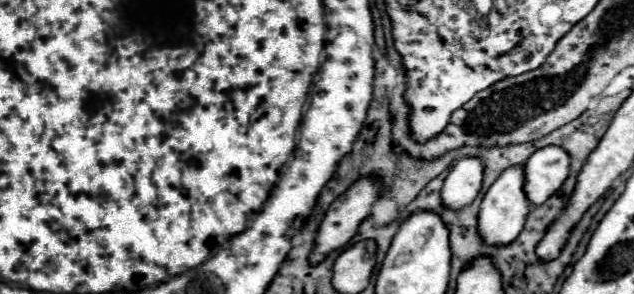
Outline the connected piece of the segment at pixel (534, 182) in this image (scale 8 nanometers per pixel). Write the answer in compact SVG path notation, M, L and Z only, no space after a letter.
M543 147L523 165L523 191L531 207L543 205L567 179L569 159L561 147Z

